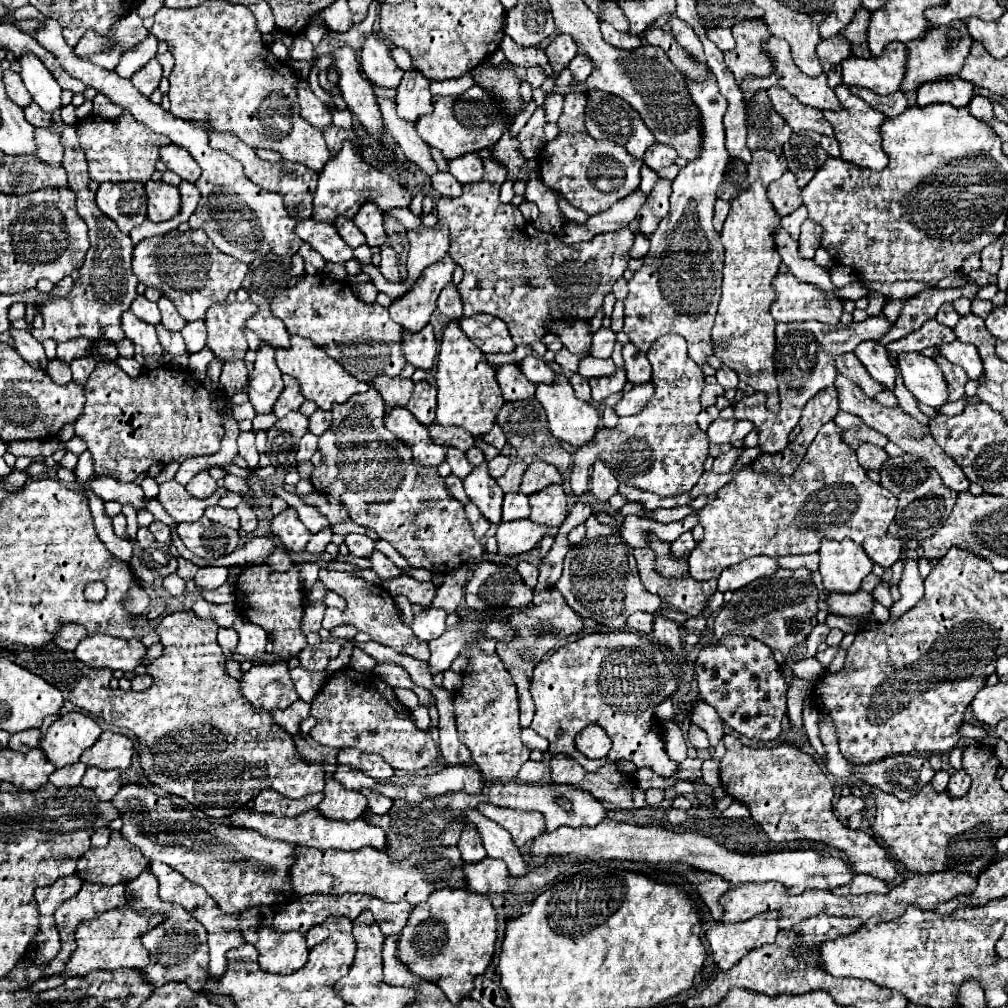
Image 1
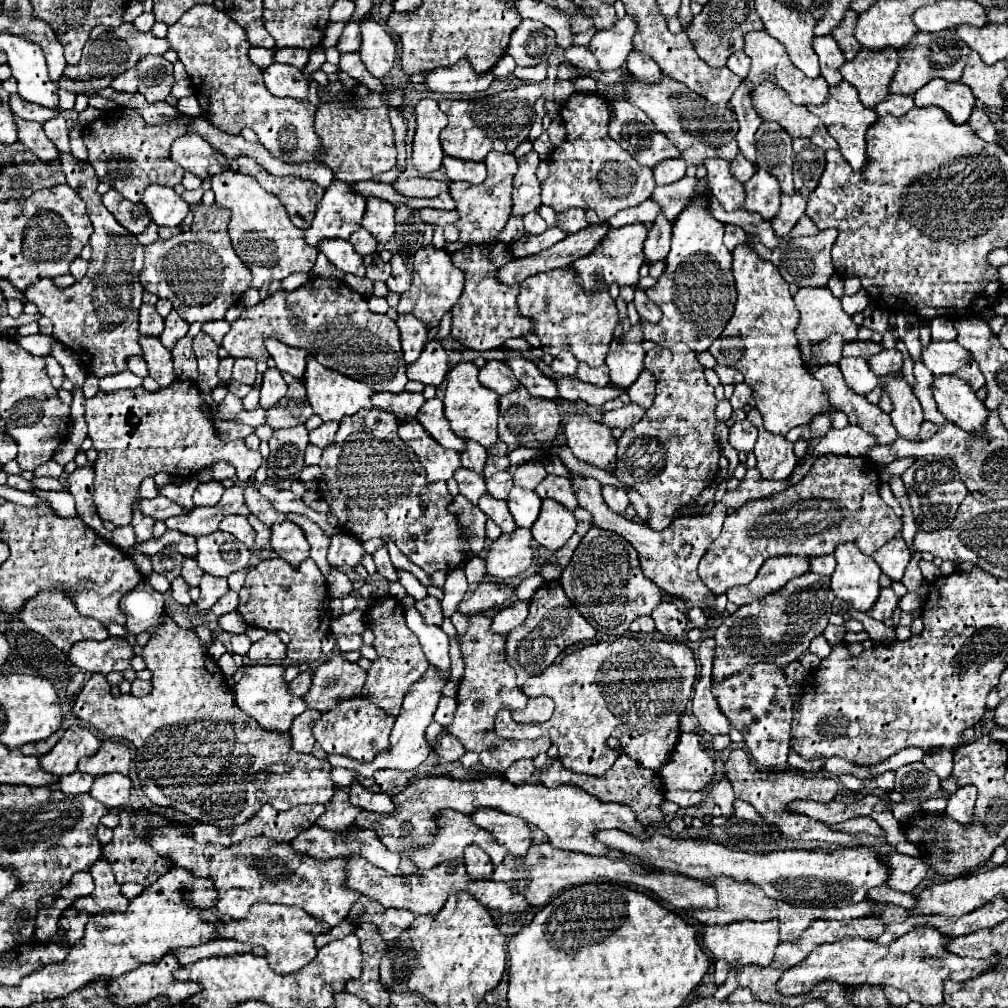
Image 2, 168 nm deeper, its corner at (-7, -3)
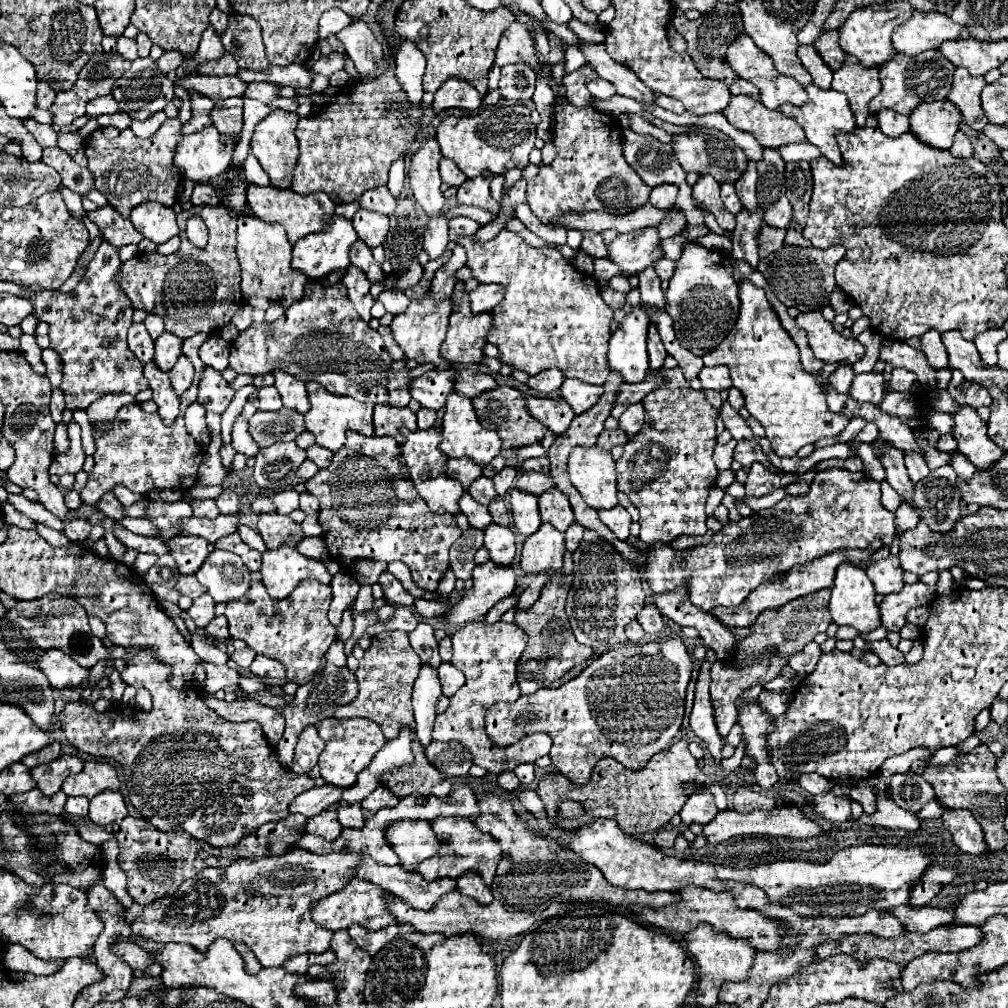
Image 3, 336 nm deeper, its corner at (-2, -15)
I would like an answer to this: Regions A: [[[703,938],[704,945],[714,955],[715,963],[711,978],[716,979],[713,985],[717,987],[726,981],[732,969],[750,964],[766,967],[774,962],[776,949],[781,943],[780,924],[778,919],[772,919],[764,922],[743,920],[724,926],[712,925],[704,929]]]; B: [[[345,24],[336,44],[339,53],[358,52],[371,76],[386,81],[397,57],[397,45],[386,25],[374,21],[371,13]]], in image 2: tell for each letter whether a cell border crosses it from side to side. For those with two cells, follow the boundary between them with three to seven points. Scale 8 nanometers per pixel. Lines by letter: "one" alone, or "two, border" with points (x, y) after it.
A: one
B: two, border (372, 19), (365, 19), (360, 25), (358, 51)

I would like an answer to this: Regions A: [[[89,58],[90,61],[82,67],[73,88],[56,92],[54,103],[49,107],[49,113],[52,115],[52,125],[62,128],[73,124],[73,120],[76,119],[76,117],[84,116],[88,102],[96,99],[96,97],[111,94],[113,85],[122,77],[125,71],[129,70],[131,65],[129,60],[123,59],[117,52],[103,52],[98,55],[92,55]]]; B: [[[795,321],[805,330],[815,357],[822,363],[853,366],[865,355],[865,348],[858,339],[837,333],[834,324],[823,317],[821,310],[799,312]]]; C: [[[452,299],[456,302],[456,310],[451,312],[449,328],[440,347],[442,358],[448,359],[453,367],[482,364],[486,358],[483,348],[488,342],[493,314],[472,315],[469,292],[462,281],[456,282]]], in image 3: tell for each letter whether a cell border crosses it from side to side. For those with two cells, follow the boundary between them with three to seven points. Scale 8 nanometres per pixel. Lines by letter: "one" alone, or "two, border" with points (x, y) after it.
A: one
B: one
C: one

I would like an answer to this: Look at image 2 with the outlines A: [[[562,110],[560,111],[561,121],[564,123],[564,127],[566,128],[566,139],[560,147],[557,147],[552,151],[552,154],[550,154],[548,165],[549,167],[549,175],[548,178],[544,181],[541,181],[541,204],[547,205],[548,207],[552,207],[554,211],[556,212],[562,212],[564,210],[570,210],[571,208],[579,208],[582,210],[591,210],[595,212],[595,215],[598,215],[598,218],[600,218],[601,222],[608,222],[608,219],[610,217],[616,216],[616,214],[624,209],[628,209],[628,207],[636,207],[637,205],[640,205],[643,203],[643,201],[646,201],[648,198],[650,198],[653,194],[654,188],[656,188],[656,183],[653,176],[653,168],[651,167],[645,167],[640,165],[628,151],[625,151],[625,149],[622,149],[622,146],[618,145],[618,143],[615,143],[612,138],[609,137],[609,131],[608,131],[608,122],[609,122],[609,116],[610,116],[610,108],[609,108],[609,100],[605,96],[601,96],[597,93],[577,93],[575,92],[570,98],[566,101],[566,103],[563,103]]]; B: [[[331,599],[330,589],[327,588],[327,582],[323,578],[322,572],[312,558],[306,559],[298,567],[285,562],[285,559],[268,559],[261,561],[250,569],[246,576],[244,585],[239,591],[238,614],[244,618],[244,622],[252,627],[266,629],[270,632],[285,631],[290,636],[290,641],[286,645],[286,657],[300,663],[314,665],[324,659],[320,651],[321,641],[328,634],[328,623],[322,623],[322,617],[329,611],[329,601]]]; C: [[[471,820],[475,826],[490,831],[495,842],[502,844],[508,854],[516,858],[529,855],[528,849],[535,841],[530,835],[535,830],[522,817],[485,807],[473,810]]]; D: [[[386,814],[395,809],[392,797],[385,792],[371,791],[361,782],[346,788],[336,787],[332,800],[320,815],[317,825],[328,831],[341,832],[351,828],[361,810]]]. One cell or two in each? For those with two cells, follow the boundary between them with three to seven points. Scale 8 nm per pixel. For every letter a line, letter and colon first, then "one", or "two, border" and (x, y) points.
A: one
B: one
C: one
D: two, border (347, 788), (348, 799), (360, 810)

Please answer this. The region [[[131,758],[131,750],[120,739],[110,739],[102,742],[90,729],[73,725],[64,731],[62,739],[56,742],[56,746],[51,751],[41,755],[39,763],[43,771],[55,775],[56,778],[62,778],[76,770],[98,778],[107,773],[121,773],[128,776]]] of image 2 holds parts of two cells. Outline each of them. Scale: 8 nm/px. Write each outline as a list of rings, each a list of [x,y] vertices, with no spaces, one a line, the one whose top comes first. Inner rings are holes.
[[[73,725],[64,731],[62,739],[56,742],[51,751],[41,755],[40,767],[56,778],[62,778],[74,773],[80,759],[94,755],[101,746],[102,741],[90,729]]]
[[[110,739],[103,741],[94,755],[80,759],[77,770],[95,778],[107,773],[121,773],[128,776],[131,758],[131,750],[127,745],[120,739]]]

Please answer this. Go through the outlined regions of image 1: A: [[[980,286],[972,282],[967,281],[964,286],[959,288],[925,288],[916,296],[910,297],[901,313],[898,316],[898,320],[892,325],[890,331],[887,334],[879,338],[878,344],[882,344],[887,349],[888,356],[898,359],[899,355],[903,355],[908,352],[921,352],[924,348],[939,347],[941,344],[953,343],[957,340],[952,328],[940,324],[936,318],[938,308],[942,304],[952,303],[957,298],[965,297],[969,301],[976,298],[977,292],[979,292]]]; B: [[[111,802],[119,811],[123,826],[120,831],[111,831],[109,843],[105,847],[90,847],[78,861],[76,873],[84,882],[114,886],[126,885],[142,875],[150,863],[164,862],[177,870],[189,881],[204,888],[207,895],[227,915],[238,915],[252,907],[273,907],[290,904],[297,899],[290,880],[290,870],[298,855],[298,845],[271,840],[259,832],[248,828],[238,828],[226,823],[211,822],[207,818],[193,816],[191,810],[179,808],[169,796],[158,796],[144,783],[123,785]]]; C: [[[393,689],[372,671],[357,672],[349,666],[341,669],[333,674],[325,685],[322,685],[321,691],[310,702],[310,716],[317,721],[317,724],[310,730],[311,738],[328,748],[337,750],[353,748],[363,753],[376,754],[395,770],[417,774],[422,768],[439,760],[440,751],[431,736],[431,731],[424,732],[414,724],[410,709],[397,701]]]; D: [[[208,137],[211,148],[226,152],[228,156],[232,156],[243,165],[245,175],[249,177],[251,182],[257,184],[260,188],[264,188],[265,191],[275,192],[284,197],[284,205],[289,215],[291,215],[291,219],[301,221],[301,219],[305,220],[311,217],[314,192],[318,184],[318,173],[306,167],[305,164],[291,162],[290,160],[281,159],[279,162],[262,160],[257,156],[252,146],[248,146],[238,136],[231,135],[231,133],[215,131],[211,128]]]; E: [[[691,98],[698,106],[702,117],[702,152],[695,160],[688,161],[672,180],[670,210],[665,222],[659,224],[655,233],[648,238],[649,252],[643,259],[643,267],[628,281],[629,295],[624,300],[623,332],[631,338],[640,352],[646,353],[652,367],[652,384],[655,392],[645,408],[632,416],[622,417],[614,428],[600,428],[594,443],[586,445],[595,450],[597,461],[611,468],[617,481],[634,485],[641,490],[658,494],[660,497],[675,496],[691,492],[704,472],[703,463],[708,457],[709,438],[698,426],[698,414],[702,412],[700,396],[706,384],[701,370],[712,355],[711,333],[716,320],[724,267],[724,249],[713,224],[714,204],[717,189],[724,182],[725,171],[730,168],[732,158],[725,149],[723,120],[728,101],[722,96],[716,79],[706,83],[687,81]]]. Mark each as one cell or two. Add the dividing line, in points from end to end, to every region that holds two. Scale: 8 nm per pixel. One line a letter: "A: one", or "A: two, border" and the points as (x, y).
A: two, border (934, 319), (927, 319), (916, 330), (884, 345)
B: two, border (120, 830), (120, 833), (150, 862)
C: one
D: one
E: two, border (646, 352), (661, 335), (670, 332), (678, 333), (685, 341), (688, 355), (700, 367)

